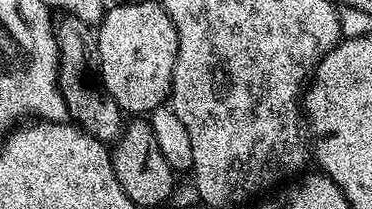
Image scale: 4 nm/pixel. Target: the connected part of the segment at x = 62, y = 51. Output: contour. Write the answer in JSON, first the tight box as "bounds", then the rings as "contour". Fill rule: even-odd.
{"bounds":[56,20,123,144],"contour":[[[65,20],[56,27],[57,52],[59,65],[57,68],[57,84],[61,87],[61,95],[69,109],[69,118],[92,138],[112,144],[121,137],[123,129],[123,111],[115,104],[115,100],[89,75],[85,67],[85,38],[81,35],[82,23],[76,20]]]}

